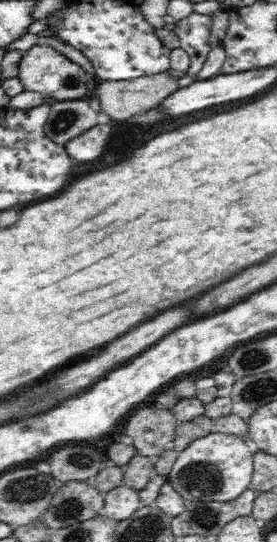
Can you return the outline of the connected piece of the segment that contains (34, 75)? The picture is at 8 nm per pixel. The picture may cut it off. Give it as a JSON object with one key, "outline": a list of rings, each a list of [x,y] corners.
{"outline":[[[38,44],[24,52],[19,62],[17,76],[23,84],[24,90],[43,92],[57,101],[71,101],[82,99],[88,87],[86,87],[86,71],[58,50],[48,47],[46,44]]]}

